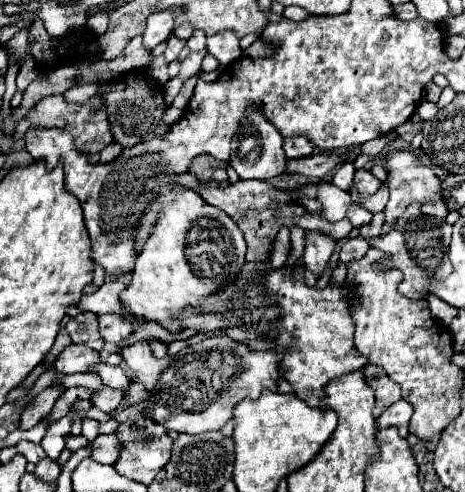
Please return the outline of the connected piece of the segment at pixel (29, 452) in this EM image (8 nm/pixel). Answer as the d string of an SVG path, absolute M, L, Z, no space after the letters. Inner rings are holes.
M21 440L21 442L17 442L17 452L19 454L23 454L29 462L33 462L33 464L37 464L43 456L45 456L45 452L43 452L43 448L39 446L39 444L33 444L33 442L27 442L27 440Z

